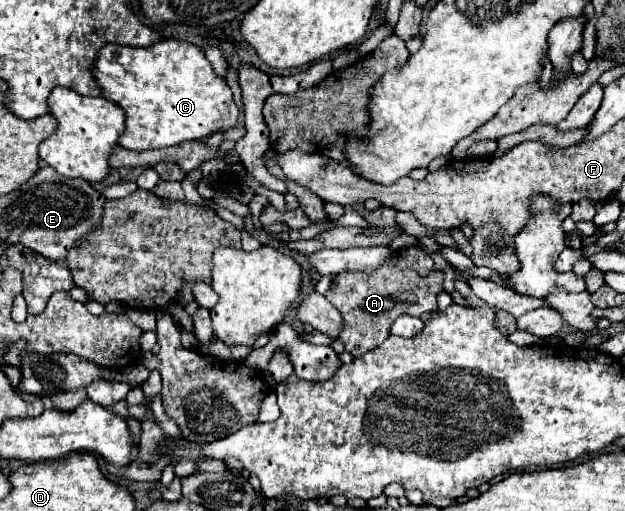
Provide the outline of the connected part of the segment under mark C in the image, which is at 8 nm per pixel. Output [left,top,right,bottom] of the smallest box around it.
[92,39,238,151]

